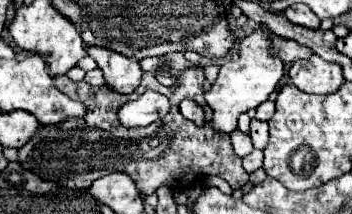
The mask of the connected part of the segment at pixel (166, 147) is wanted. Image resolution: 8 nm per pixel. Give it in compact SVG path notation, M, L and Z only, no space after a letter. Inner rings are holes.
M200 65L189 67L177 79L181 79L181 85L177 85L175 93L171 95L167 87L157 83L155 75L143 73L139 89L129 95L121 95L115 93L109 85L93 87L85 81L71 81L67 75L53 77L55 87L71 99L81 101L87 107L87 113L85 117L61 121L59 125L39 125L35 135L19 149L19 163L41 179L69 189L89 189L95 179L115 171L127 173L143 195L155 193L161 185L167 185L173 193L185 191L195 185L195 177L199 175L219 175L231 185L231 189L241 189L249 181L249 173L243 169L241 157L235 155L229 135L215 133L215 129L211 129L213 113L211 109L207 109L204 99L204 68ZM145 89L157 89L167 95L171 99L171 109L167 117L157 123L141 129L125 129L123 125L119 125L117 109L119 105L137 99ZM183 99L193 99L203 107L203 127L197 127L193 121L185 119L179 113L179 103Z

